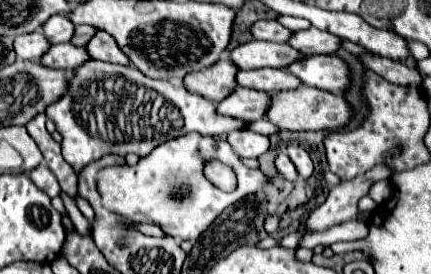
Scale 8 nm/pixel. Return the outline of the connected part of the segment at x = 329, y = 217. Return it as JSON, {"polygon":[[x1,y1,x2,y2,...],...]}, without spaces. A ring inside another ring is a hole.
{"polygon":[[377,165,375,169,367,171,361,177,335,185,329,191,325,203,309,213,309,217,305,221,305,231,323,233,339,223,359,219,359,215,361,215,361,211,357,207,359,199,369,193,369,189,375,181,389,179,389,177,391,177,391,169,387,169,387,165]]}

